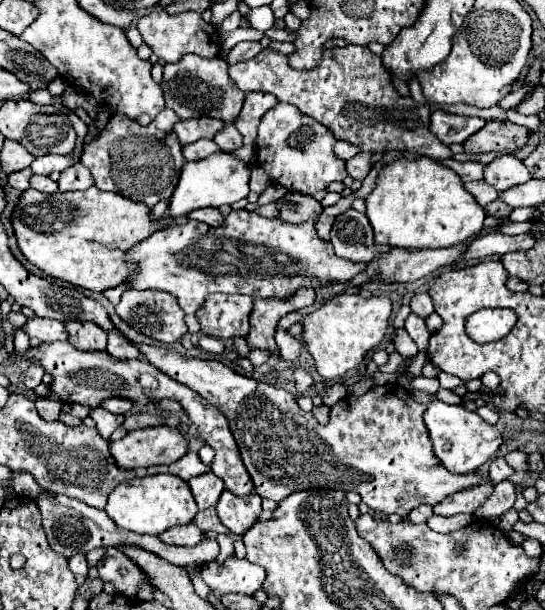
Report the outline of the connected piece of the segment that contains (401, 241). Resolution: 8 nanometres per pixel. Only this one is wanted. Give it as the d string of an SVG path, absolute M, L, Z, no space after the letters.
M422 156L420 160L400 158L378 176L378 184L366 198L366 216L374 230L376 244L396 248L448 248L464 244L482 232L484 208L464 190L462 180L450 168Z

